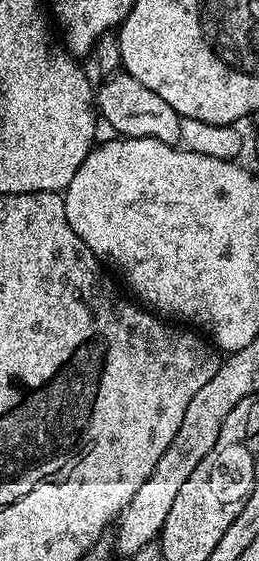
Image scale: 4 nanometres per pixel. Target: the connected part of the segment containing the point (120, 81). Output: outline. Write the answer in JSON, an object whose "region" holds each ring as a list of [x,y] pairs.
{"region":[[[125,73],[111,74],[106,79],[107,83],[97,88],[96,91],[96,111],[102,119],[111,127],[113,134],[127,139],[159,139],[171,145],[179,142],[182,135],[183,120],[160,97],[160,93],[152,93],[152,89],[140,85],[131,75]]]}

